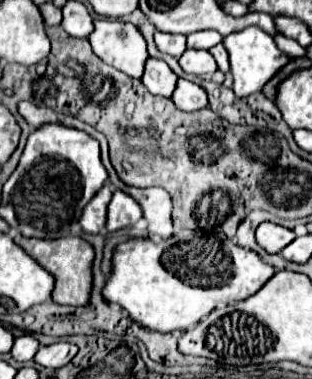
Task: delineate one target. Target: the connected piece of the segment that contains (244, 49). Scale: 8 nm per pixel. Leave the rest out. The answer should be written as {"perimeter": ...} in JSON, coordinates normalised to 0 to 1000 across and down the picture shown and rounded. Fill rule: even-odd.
{"perimeter":[[[798,71],[779,77],[772,87],[740,87],[734,98],[715,103],[715,119],[734,140],[734,161],[740,161],[740,198],[747,198],[747,240],[760,256],[798,256],[804,245],[830,245],[843,240],[849,219],[894,187],[907,182],[933,150],[920,140],[907,140],[875,98],[862,98],[849,82],[824,77],[824,71]]]}

